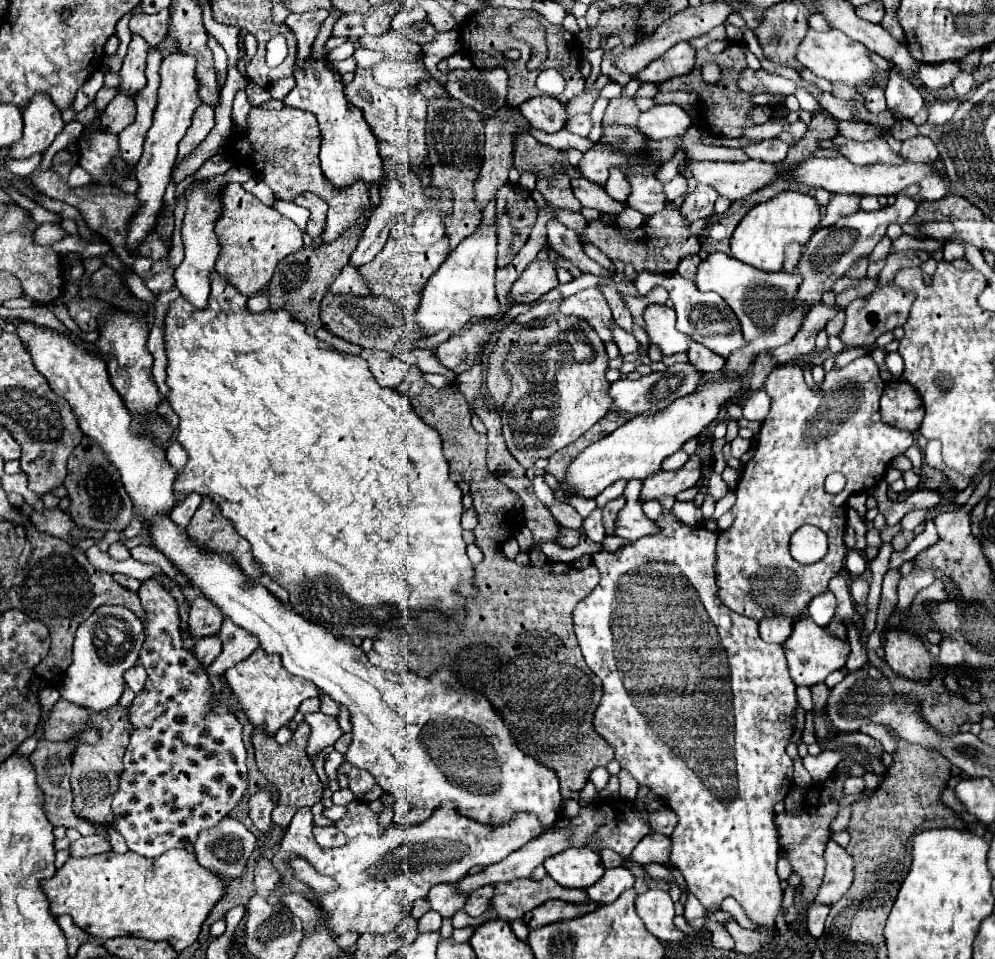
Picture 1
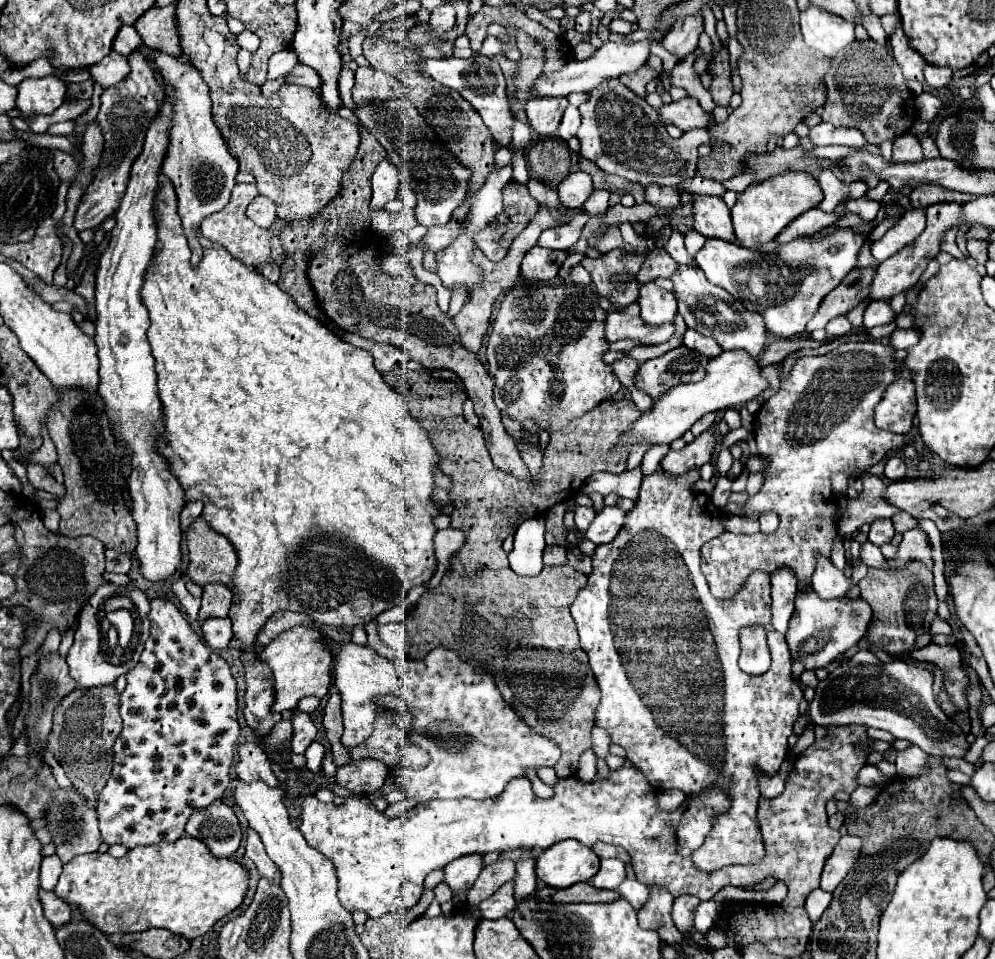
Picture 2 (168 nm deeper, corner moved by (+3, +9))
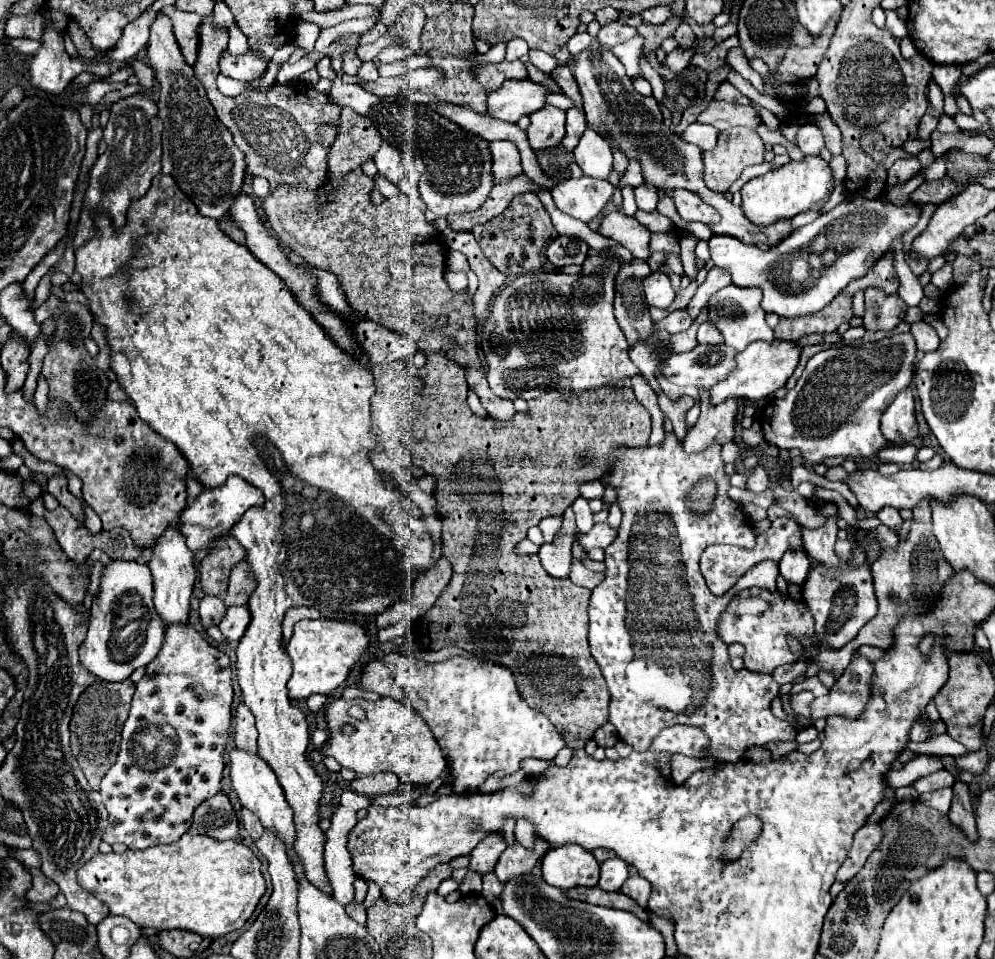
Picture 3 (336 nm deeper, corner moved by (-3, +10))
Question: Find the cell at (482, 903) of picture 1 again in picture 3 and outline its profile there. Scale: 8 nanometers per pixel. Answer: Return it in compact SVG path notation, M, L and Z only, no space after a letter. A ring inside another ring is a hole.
M534 834L534 848L532 850L528 850L522 844L514 842L500 856L494 872L496 872L500 882L506 882L514 876L528 874L538 866L538 862L544 858L544 854L548 850L550 850L550 844L546 840L540 840L540 836L536 836L536 834Z

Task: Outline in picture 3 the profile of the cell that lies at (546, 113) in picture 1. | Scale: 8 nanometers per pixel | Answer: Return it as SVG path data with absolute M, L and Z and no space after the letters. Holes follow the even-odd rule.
M544 106L540 108L540 112L532 112L530 120L532 122L526 134L534 152L556 148L564 138L564 120L566 120L564 110L556 106Z

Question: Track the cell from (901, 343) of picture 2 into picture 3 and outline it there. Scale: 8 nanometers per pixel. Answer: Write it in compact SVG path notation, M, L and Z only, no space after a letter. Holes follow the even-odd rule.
M924 320L912 324L912 336L916 338L918 350L922 350L922 352L932 352L940 344L940 338L938 338L936 330L930 324L926 324Z

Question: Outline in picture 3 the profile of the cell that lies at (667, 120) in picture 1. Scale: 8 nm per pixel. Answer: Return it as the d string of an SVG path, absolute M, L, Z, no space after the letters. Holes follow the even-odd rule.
M712 100L710 108L706 108L698 116L700 124L710 124L718 130L728 130L734 126L744 126L756 130L756 126L762 124L762 118L754 106L736 106L728 102Z

